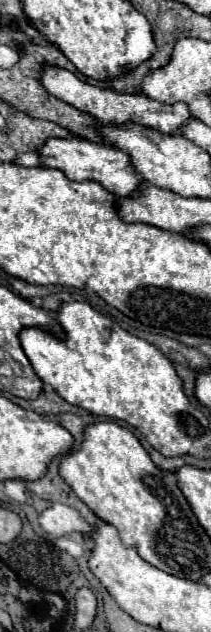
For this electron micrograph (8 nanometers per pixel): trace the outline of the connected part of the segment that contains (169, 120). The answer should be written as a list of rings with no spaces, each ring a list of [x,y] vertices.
[[[41,65],[39,71],[39,81],[41,85],[55,95],[57,99],[73,105],[79,111],[89,113],[91,117],[95,117],[101,123],[125,123],[125,121],[133,121],[151,129],[157,129],[161,133],[171,133],[175,135],[177,129],[187,123],[187,119],[191,119],[191,113],[187,111],[185,103],[175,103],[175,105],[165,105],[159,101],[153,101],[145,95],[129,95],[129,93],[117,93],[109,87],[99,87],[99,85],[89,85],[85,81],[81,81],[77,75],[73,75],[67,69],[55,67],[55,65]]]

